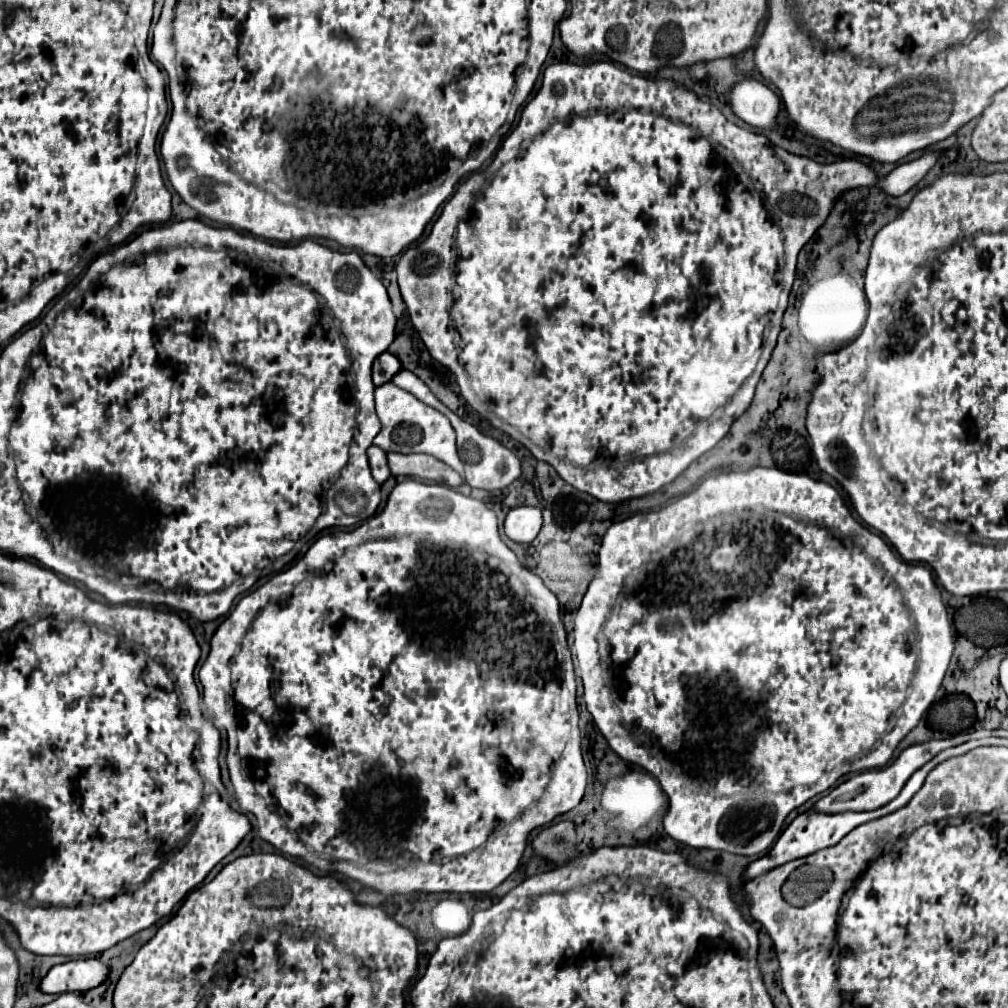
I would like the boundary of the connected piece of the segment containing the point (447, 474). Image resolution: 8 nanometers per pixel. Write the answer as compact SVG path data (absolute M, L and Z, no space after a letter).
M390 452L388 466L394 476L414 476L414 478L424 478L424 480L436 480L436 482L452 486L452 488L462 484L462 478L456 470L452 470L444 462L436 460L434 456L426 456L426 454Z

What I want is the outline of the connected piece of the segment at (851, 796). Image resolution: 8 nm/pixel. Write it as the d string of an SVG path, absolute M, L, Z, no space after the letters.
M974 730L974 732L962 732L962 734L956 734L948 740L930 740L930 742L924 742L924 744L914 744L910 748L906 748L892 764L884 766L884 768L874 768L874 770L866 770L862 774L856 774L852 778L848 778L846 782L838 784L836 788L830 790L830 794L822 796L814 806L812 810L814 812L820 812L820 814L842 814L842 812L866 812L866 810L878 810L882 808L884 804L888 804L890 800L894 800L902 786L906 784L906 780L920 768L924 766L928 760L932 760L940 750L944 748L950 748L950 746L958 746L966 740L974 740L974 738L982 738L982 730Z

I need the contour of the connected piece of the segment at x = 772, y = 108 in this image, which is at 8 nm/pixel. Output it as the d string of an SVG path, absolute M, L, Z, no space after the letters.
M744 80L732 90L732 110L746 124L760 130L776 130L780 98L758 80Z

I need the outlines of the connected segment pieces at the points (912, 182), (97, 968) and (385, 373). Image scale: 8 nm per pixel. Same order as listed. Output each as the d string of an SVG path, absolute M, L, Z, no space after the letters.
M924 152L920 158L896 166L896 168L884 178L884 182L880 182L878 186L880 186L882 190L886 190L888 194L902 196L906 190L910 190L912 186L916 186L916 184L926 176L926 172L938 162L940 154L942 154L942 152Z
M96 958L72 960L54 966L40 982L40 992L62 994L62 992L86 992L102 984L108 976L108 966Z
M384 352L380 354L376 360L374 360L374 366L372 366L372 380L374 380L374 386L380 386L384 382L390 382L390 378L400 370L400 362L396 356L392 356L390 352Z

